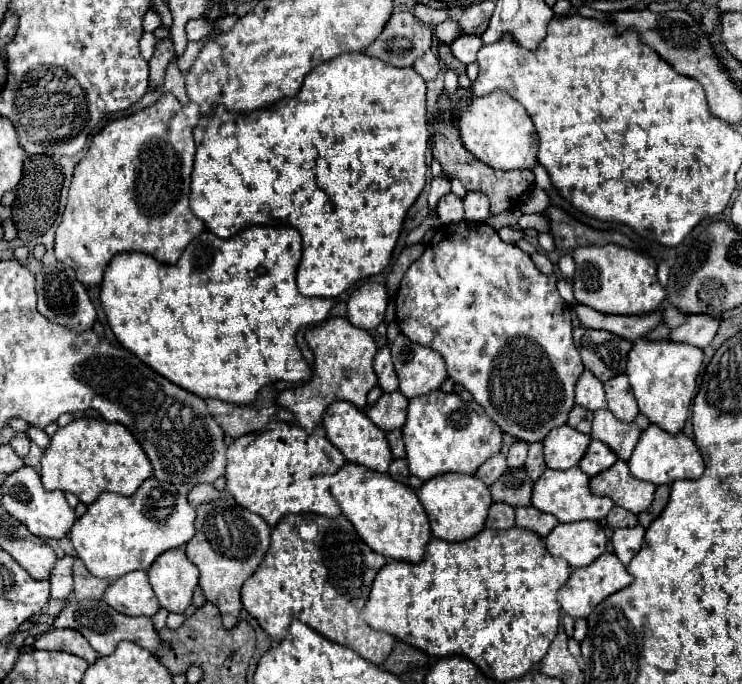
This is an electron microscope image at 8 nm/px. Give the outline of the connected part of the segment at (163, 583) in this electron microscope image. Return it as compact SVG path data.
M172 549L160 555L148 569L150 585L160 605L170 613L184 613L198 587L198 567L188 561L184 549Z

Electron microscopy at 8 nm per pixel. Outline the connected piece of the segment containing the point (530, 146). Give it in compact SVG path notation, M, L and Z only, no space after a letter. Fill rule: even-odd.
M496 89L484 97L468 97L458 101L456 105L456 129L464 147L488 163L494 169L532 169L536 163L538 151L538 133L532 125L532 119L522 109L522 105L504 93L504 89Z

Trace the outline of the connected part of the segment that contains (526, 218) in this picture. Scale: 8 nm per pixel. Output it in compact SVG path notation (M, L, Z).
M534 213L534 215L522 215L520 221L518 221L518 227L520 229L536 229L536 231L548 231L548 219L542 217L540 213Z

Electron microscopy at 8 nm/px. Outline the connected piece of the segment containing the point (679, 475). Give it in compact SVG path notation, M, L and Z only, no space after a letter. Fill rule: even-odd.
M650 425L646 431L642 431L640 441L628 461L628 467L636 479L650 481L654 485L670 485L678 479L698 479L704 473L704 459L696 443L684 433L670 435L660 427Z

